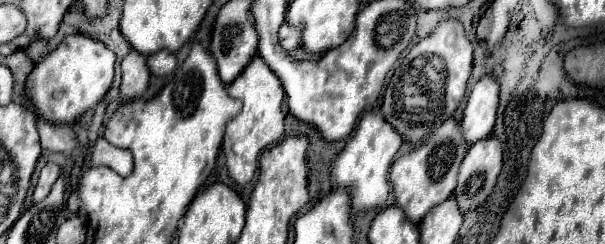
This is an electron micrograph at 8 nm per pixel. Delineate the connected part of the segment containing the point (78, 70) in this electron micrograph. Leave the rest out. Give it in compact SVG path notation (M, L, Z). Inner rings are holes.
M84 34L66 36L28 76L26 96L36 114L48 124L74 124L86 110L96 106L108 92L114 78L114 52L100 40Z

